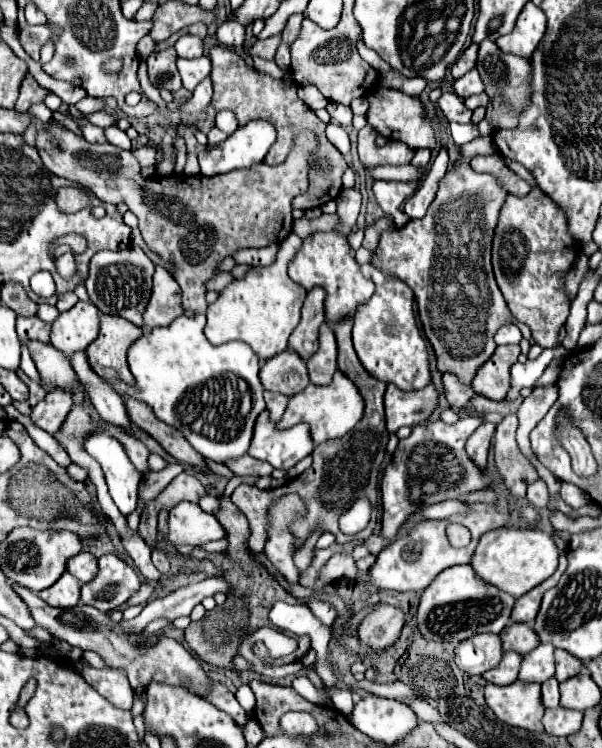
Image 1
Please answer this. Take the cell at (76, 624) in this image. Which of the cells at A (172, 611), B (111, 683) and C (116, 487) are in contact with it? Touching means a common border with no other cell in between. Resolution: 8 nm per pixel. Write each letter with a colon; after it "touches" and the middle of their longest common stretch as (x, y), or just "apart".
A: touches (125, 633)
B: touches (126, 676)
C: apart

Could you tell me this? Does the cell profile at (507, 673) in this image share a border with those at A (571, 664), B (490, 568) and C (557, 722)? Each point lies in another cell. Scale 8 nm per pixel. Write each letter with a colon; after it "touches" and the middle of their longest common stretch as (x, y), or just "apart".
A: apart
B: apart
C: apart

